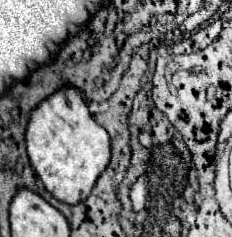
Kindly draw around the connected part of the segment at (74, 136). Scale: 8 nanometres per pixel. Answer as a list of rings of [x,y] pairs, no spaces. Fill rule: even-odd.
[[[61,89],[61,91],[53,93],[53,97],[45,99],[37,109],[33,109],[29,125],[27,125],[27,153],[31,159],[31,167],[35,169],[37,177],[43,181],[45,189],[55,199],[59,199],[61,203],[67,203],[67,205],[83,203],[89,197],[97,177],[105,171],[105,167],[109,165],[109,159],[111,159],[109,135],[103,127],[99,127],[95,123],[79,89]]]

